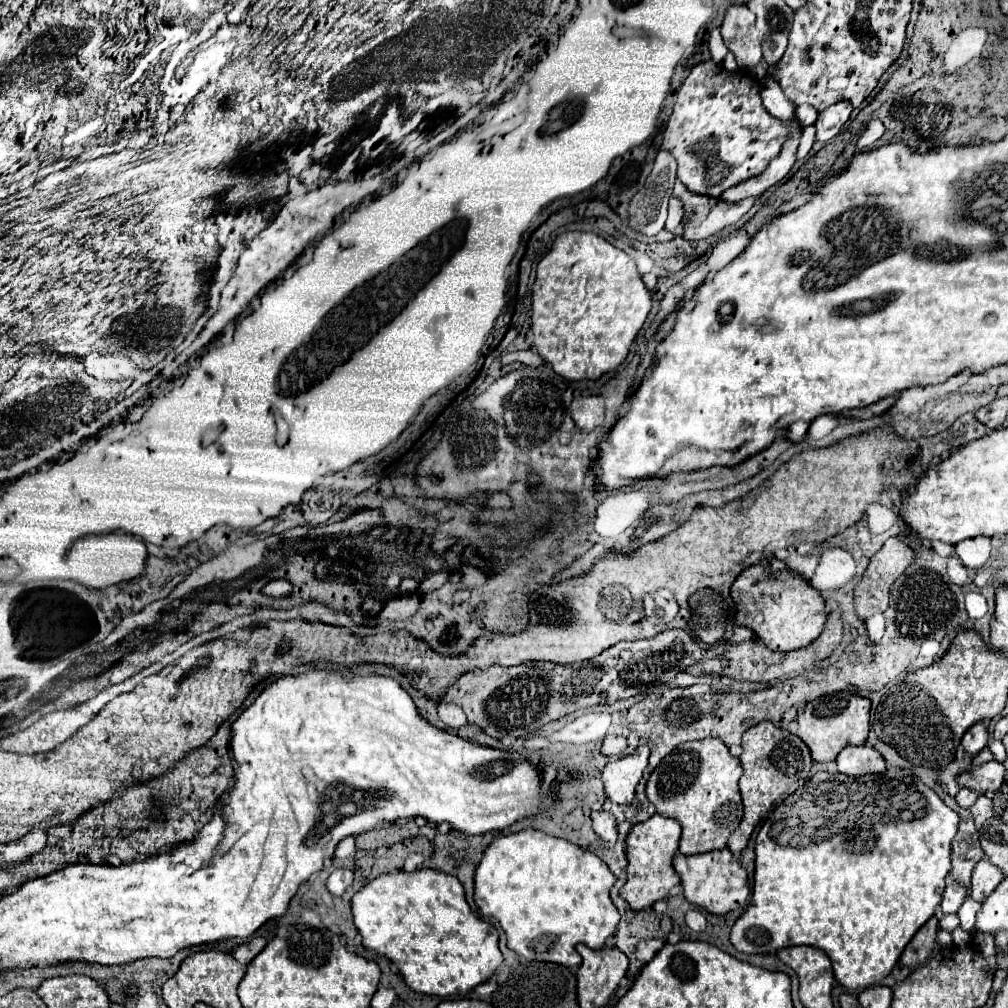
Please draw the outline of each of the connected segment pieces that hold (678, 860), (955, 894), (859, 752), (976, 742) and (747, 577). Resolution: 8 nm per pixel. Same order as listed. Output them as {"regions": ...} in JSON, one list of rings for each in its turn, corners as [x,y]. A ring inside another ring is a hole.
{"regions":[[[[722,848],[718,852],[704,852],[698,856],[676,854],[672,858],[672,866],[680,876],[686,900],[694,906],[704,908],[710,914],[728,914],[730,910],[744,906],[750,894],[748,874],[728,848]]],[[[950,880],[946,890],[944,890],[944,896],[942,896],[942,904],[940,904],[942,912],[944,914],[956,914],[958,908],[962,906],[964,898],[966,898],[966,888],[962,886],[962,882]]],[[[846,746],[836,756],[836,768],[846,776],[864,776],[864,774],[882,774],[886,770],[884,758],[870,746]]],[[[980,722],[978,726],[970,726],[970,730],[966,730],[966,736],[962,738],[962,746],[970,756],[976,756],[988,742],[988,728],[986,722]]],[[[768,564],[750,566],[736,578],[730,596],[736,604],[736,624],[752,628],[758,640],[776,652],[792,652],[814,642],[820,636],[828,616],[818,590],[788,568],[774,576]]]]}

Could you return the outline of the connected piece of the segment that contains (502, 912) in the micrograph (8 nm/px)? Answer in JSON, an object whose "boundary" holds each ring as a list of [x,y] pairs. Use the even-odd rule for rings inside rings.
{"boundary":[[[524,828],[516,834],[494,838],[484,850],[484,858],[476,868],[476,906],[484,918],[494,918],[500,922],[508,936],[508,946],[516,954],[526,960],[554,962],[566,968],[576,968],[576,944],[584,942],[588,948],[598,950],[604,946],[606,938],[616,932],[620,914],[610,900],[610,888],[614,882],[616,876],[596,854],[582,850],[564,838]]]}

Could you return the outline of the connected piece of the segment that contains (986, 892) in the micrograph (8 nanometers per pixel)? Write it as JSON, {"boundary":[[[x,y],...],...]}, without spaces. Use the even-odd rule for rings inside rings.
{"boundary":[[[982,858],[972,872],[970,896],[976,902],[984,902],[994,892],[994,888],[1002,882],[1002,878],[1004,878],[1004,874],[1000,872],[1000,868],[994,868],[994,864],[990,864],[990,860]]]}

